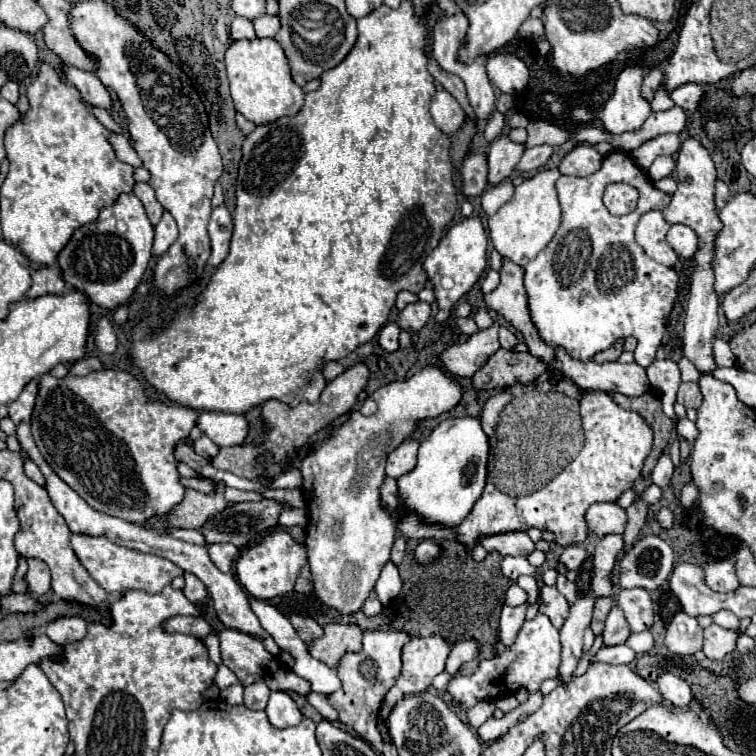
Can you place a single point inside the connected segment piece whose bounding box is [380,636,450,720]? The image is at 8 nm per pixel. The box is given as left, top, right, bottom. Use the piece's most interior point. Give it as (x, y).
(422, 658)

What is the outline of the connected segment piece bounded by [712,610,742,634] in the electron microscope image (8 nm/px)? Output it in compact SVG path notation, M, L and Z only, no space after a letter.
M720 610L720 612L716 612L712 618L714 618L714 622L716 622L718 626L722 626L722 628L730 628L730 630L736 630L738 634L742 634L742 632L740 632L740 618L734 616L732 612Z

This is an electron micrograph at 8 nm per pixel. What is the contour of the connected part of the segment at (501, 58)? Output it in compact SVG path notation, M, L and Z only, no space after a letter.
M494 54L486 60L486 72L490 82L506 94L514 94L526 88L530 72L526 64L512 54Z

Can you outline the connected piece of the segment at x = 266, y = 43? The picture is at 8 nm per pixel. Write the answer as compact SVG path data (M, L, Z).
M274 38L232 42L226 52L226 70L234 108L256 126L270 124L282 116L296 116L300 112L304 104L304 92L298 84L294 84L288 60Z

